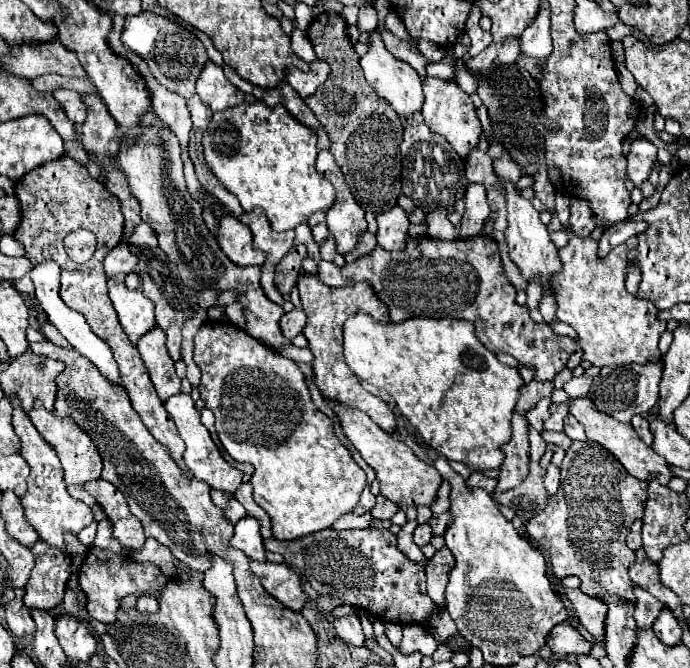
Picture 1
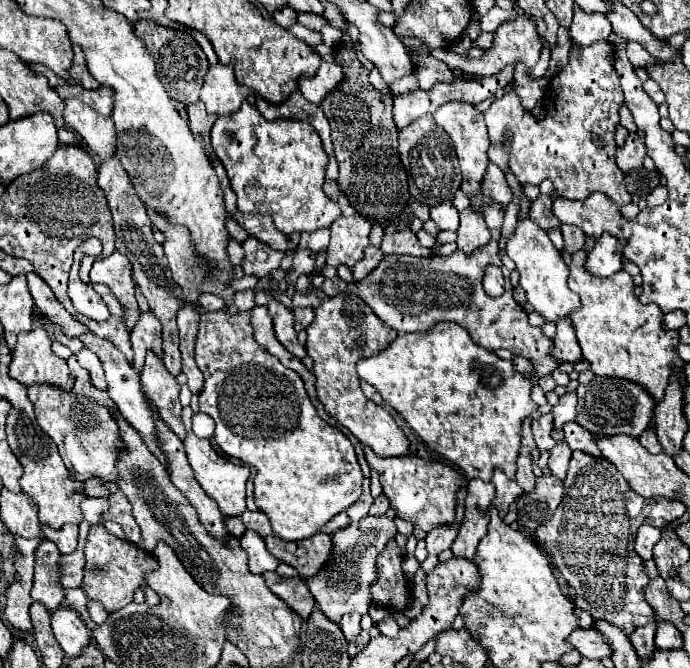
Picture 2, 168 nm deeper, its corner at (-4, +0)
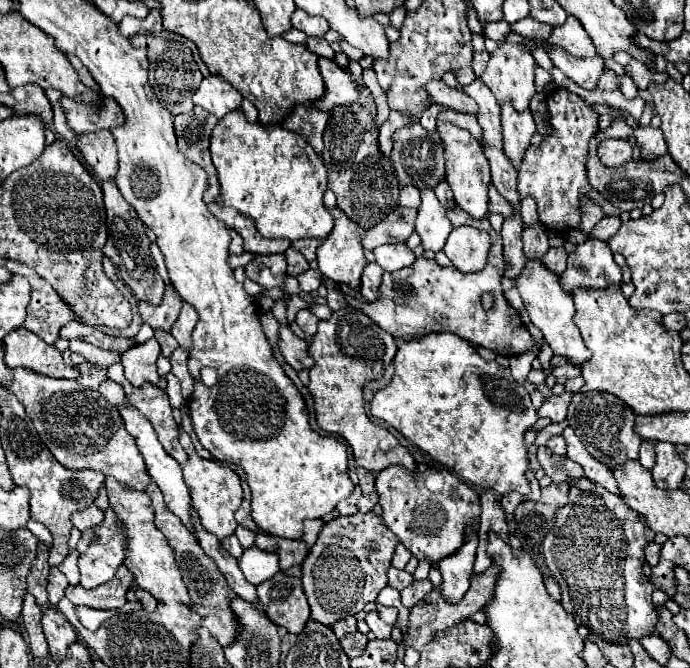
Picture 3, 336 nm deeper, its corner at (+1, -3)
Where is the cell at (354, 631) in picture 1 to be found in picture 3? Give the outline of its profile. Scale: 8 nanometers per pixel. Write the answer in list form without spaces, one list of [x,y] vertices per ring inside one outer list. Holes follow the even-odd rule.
[[[345,617],[345,619],[339,619],[335,625],[331,625],[333,633],[341,639],[343,635],[347,633],[355,633],[357,631],[357,619],[355,617]]]

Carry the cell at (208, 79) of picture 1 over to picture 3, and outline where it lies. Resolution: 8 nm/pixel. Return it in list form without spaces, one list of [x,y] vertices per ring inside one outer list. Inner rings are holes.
[[[209,75],[201,81],[201,87],[193,95],[193,103],[201,105],[205,111],[213,113],[217,119],[225,117],[229,111],[241,107],[241,93],[223,77]]]

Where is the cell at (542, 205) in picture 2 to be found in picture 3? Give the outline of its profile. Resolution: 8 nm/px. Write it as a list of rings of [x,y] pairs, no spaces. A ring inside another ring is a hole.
[[[539,223],[523,231],[523,253],[527,259],[541,259],[549,249],[547,229]]]

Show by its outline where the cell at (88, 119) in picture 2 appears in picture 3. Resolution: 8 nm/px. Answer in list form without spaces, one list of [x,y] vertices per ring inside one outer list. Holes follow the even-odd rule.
[[[111,131],[79,135],[79,149],[85,165],[99,181],[115,179],[117,175],[117,147]]]

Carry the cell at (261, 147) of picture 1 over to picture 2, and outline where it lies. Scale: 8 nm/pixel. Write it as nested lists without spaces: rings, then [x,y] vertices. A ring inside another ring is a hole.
[[[244,102],[240,112],[214,122],[212,148],[228,172],[242,214],[266,212],[282,234],[328,228],[340,216],[340,206],[322,190],[328,156],[312,124],[284,118],[270,122]]]

